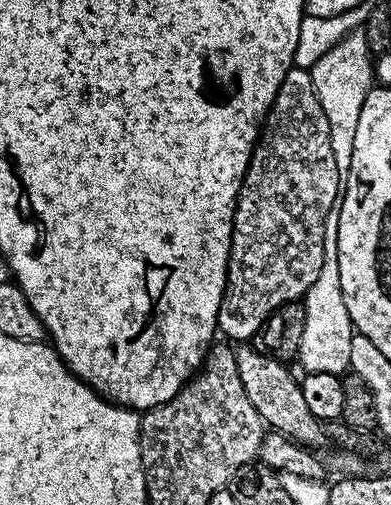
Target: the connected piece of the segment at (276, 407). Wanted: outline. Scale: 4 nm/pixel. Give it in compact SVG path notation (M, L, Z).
M238 345L234 347L236 369L240 369L240 381L244 384L244 393L248 393L248 401L260 413L267 428L287 435L295 443L303 447L318 449L327 442L322 428L323 420L312 417L308 413L308 405L304 405L304 393L301 382L289 371L287 364L280 359L273 359L260 354L253 345Z

